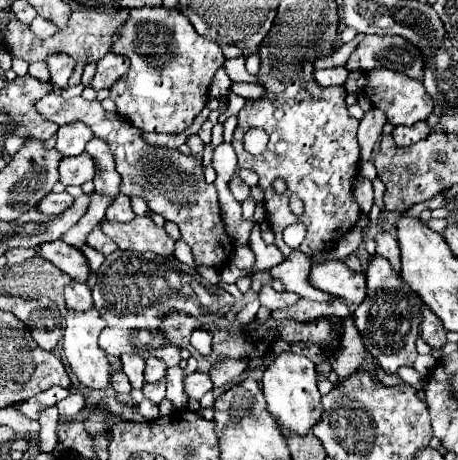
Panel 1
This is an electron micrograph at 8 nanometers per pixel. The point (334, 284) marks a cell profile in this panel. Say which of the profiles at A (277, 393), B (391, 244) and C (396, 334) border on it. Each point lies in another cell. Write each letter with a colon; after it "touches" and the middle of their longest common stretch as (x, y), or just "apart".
A: apart
B: apart
C: touches (366, 291)

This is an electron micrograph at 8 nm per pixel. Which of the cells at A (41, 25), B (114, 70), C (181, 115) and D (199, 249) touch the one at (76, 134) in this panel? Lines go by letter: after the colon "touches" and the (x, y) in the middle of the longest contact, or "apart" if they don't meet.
A: apart
B: apart
C: apart
D: touches (81, 123)

